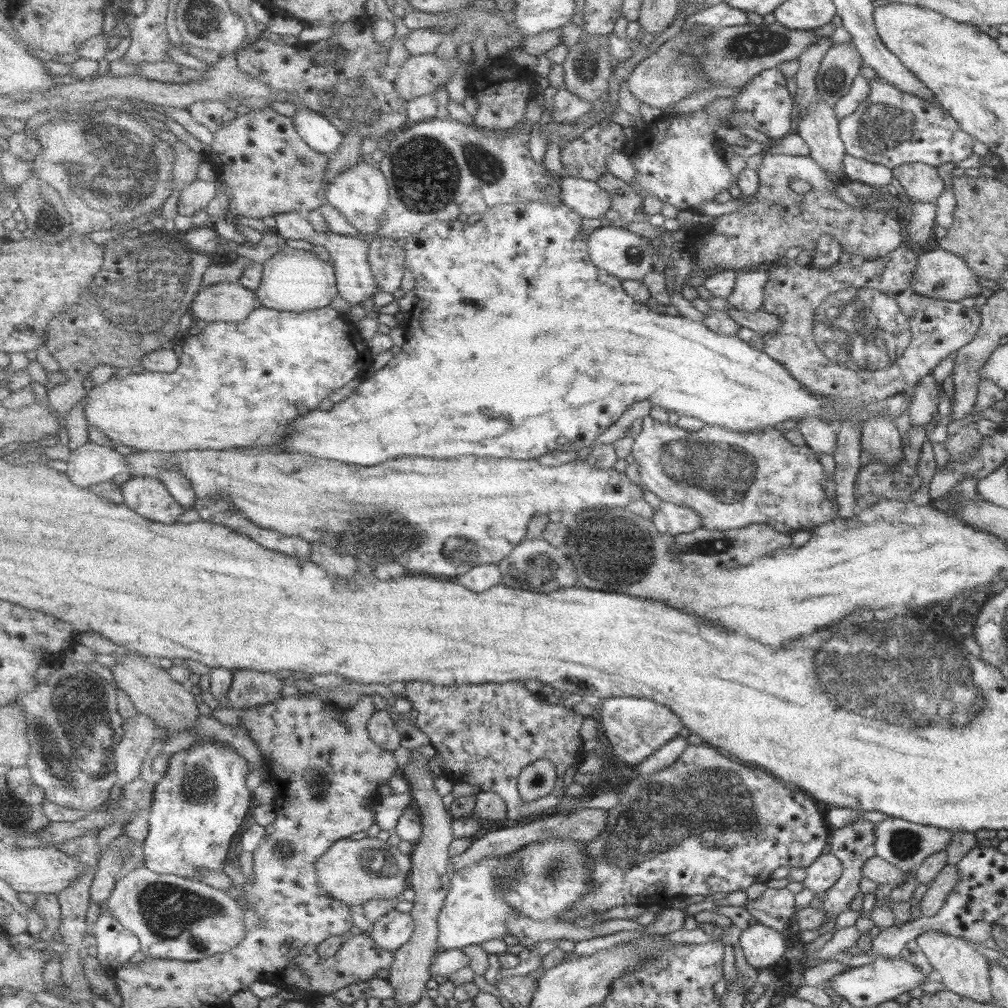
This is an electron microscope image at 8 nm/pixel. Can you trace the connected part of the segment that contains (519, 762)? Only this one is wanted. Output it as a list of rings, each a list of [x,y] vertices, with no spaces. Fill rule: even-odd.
[[[523,680],[504,682],[504,683],[467,683],[462,685],[441,685],[435,684],[433,682],[421,682],[421,681],[409,681],[405,684],[405,688],[403,688],[402,696],[408,699],[411,702],[412,708],[418,712],[418,715],[415,718],[415,725],[430,739],[430,743],[438,750],[438,754],[444,760],[444,774],[448,778],[448,780],[453,780],[455,783],[468,783],[475,784],[480,787],[480,790],[483,791],[491,791],[500,794],[507,803],[508,806],[508,820],[511,824],[515,824],[521,818],[533,817],[534,815],[545,814],[545,810],[551,810],[551,808],[555,808],[555,806],[559,806],[563,800],[563,791],[566,788],[563,786],[563,778],[565,778],[565,774],[567,774],[567,770],[569,770],[569,766],[571,764],[576,764],[577,767],[580,766],[584,756],[588,753],[590,749],[590,745],[588,743],[583,742],[581,740],[581,736],[579,736],[579,732],[581,732],[581,726],[583,726],[583,717],[581,714],[577,714],[575,710],[571,707],[565,708],[565,706],[561,706],[558,704],[550,704],[547,703],[545,696],[541,693],[529,693],[529,690],[525,688],[525,684]],[[547,759],[551,760],[553,764],[557,767],[558,781],[556,782],[555,790],[547,796],[547,800],[534,800],[533,802],[527,802],[523,800],[521,793],[518,789],[518,778],[522,770],[529,766],[532,762],[536,760]]]

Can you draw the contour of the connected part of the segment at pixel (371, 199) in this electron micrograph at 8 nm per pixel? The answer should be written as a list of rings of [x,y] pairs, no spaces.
[[[359,161],[357,166],[342,172],[328,186],[327,202],[341,211],[347,220],[356,226],[368,239],[377,236],[381,228],[381,217],[390,205],[390,190],[388,179],[379,165],[372,161]]]

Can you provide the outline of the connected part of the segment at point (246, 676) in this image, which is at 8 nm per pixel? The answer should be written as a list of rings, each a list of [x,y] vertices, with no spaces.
[[[238,669],[224,703],[238,709],[272,703],[280,698],[284,683],[278,673]]]

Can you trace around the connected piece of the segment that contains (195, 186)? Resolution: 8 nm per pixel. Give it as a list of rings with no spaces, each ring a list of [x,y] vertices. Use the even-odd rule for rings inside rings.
[[[195,179],[195,182],[188,184],[178,197],[178,214],[191,217],[199,210],[207,209],[209,203],[216,197],[216,181]]]

